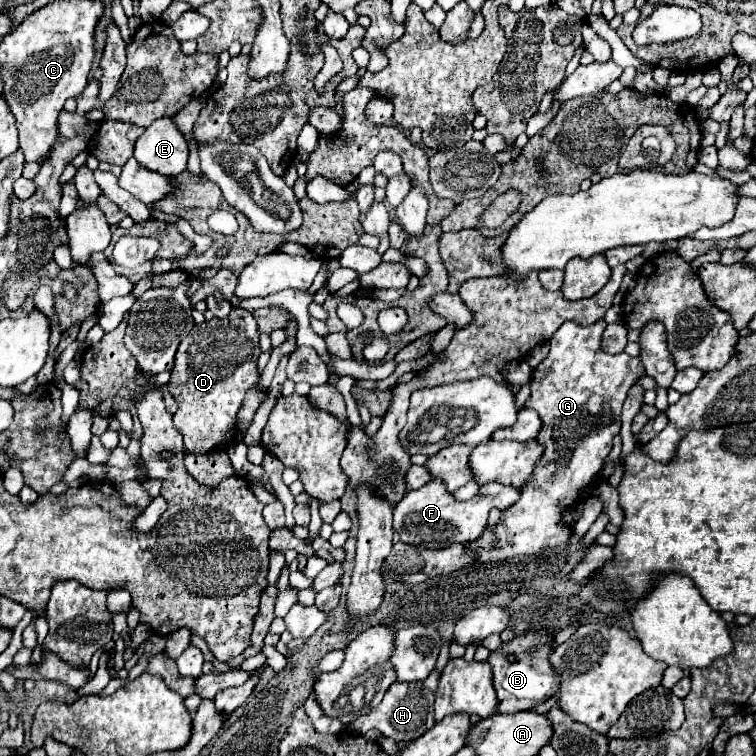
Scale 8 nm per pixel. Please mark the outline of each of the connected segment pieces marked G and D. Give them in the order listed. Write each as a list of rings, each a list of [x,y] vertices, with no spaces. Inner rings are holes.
[[[603,319],[597,321],[597,323],[593,323],[593,325],[585,325],[585,327],[579,325],[577,321],[567,321],[567,323],[563,323],[563,325],[557,329],[557,333],[549,339],[551,351],[549,351],[549,355],[533,369],[533,377],[531,377],[531,397],[529,397],[527,403],[525,403],[527,407],[535,409],[535,411],[539,413],[541,421],[543,421],[543,429],[541,429],[537,441],[539,441],[541,445],[545,445],[545,453],[543,453],[545,465],[537,465],[537,467],[535,467],[533,477],[531,477],[529,483],[521,489],[521,499],[519,499],[513,507],[509,507],[509,509],[503,513],[503,517],[501,517],[497,529],[495,529],[495,531],[485,529],[485,535],[481,535],[477,541],[473,541],[473,545],[479,547],[479,559],[511,559],[511,557],[515,557],[515,555],[519,555],[519,553],[539,553],[539,551],[545,549],[545,547],[555,547],[555,545],[559,545],[559,543],[567,543],[567,539],[569,539],[569,535],[571,535],[571,529],[561,523],[563,511],[565,511],[565,507],[575,505],[579,493],[581,493],[585,487],[589,487],[589,483],[593,483],[593,481],[597,479],[599,471],[603,469],[605,457],[609,455],[609,451],[611,451],[611,447],[613,447],[611,441],[613,441],[613,437],[621,431],[621,407],[623,407],[623,401],[625,401],[625,397],[627,397],[627,391],[639,381],[639,377],[645,375],[645,367],[641,367],[641,359],[639,359],[639,357],[629,357],[627,353],[609,355],[609,353],[605,353],[605,351],[601,349],[601,335],[603,335],[605,327],[607,327],[607,323],[605,323]]]
[[[233,309],[225,319],[211,319],[195,325],[181,341],[167,387],[179,403],[173,421],[183,435],[189,453],[203,455],[221,445],[229,445],[235,439],[237,411],[247,389],[259,383],[259,353],[257,323],[245,309]]]

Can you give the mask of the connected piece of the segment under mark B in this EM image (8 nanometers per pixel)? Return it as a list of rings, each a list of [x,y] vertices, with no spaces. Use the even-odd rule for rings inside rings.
[[[549,629],[539,631],[527,631],[521,637],[511,639],[509,643],[503,643],[503,649],[497,649],[491,653],[489,663],[493,667],[493,685],[499,699],[499,713],[513,713],[513,711],[527,711],[535,709],[539,703],[547,701],[557,693],[559,687],[559,675],[553,671],[549,663],[549,655],[553,653],[553,633]]]

